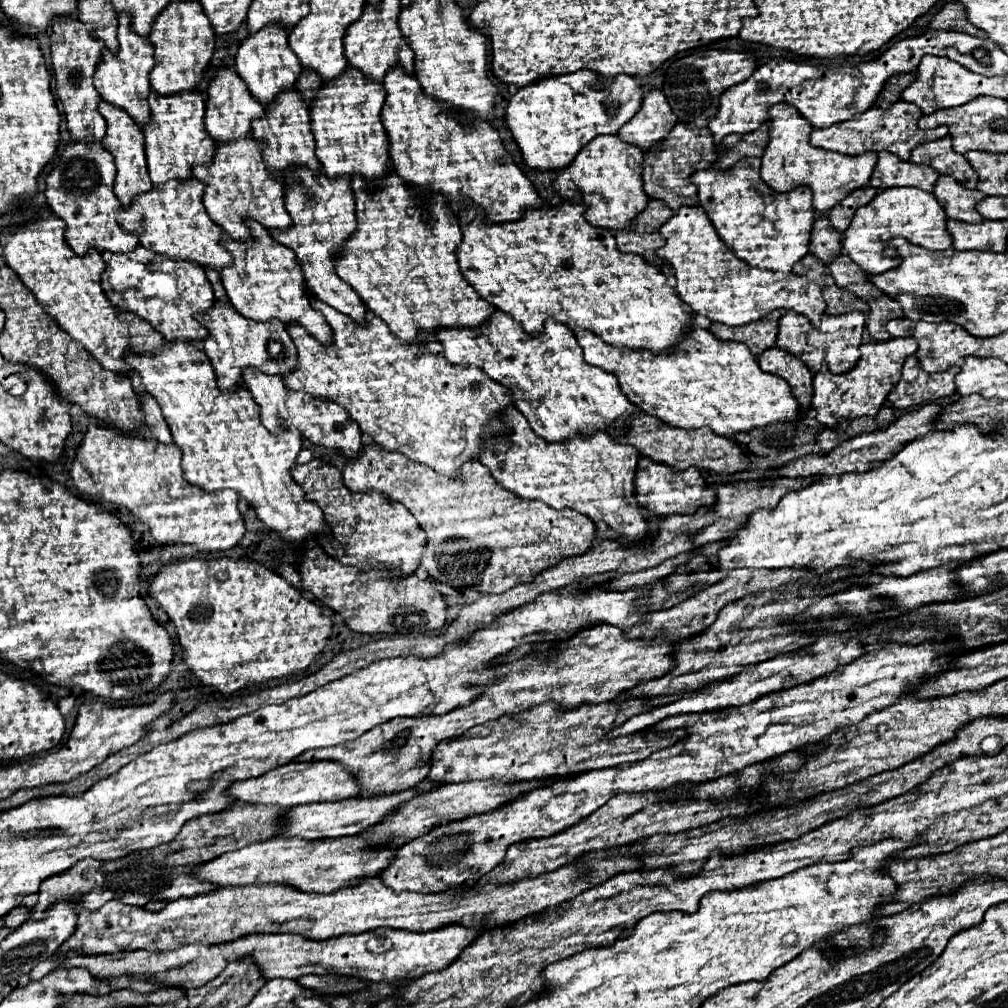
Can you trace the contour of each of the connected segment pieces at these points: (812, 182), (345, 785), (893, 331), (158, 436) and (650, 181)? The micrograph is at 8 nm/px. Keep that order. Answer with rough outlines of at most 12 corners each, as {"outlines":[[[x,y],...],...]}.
{"outlines":[[[791,104],[769,108],[761,178],[829,212],[867,186],[875,152],[813,148]],[[293,762],[239,780],[229,796],[281,808],[357,794],[335,762]],[[895,318],[887,322],[891,336],[907,336],[917,322],[907,318]],[[143,396],[145,422],[155,440],[173,442],[157,400]],[[677,122],[645,152],[643,188],[673,212],[717,160],[707,128]]]}

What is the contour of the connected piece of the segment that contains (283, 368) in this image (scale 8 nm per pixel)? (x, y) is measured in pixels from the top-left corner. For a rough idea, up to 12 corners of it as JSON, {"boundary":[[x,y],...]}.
{"boundary":[[215,302],[197,320],[205,354],[223,392],[243,370],[295,370],[297,350],[279,320],[243,318]]}

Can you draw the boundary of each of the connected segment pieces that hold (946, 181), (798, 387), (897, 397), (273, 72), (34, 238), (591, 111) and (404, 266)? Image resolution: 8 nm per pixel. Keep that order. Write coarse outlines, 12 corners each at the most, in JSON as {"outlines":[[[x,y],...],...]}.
{"outlines":[[[939,176],[933,194],[949,218],[981,222],[985,194]],[[773,346],[759,368],[787,380],[803,408],[811,406],[813,374],[801,360]],[[909,356],[889,394],[895,408],[913,408],[955,394],[959,368],[927,374]],[[277,24],[245,38],[237,74],[269,106],[303,70]],[[43,212],[1,234],[7,264],[73,340],[117,374],[131,336],[101,288]],[[631,76],[519,88],[505,120],[525,162],[565,168],[641,108]],[[391,174],[351,178],[341,280],[401,342],[481,328],[495,306],[457,264],[459,220],[431,220]]]}

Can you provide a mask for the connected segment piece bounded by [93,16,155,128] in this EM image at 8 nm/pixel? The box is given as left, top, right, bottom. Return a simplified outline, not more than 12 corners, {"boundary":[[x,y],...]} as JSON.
{"boundary":[[119,18],[119,52],[103,50],[93,84],[145,128],[151,116],[149,40]]}

